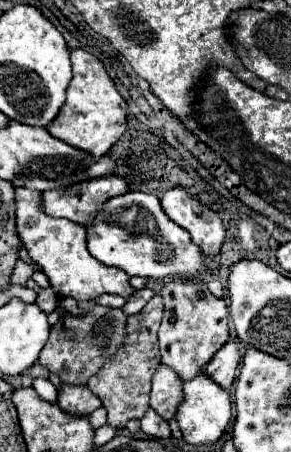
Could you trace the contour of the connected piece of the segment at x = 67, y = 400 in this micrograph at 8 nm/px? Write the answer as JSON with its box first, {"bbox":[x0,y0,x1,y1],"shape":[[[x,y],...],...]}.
{"bbox":[57,384,101,414],"shape":[[[61,384],[57,404],[65,412],[73,414],[91,414],[101,406],[101,400],[87,388],[87,386],[73,386],[73,384]]]}

